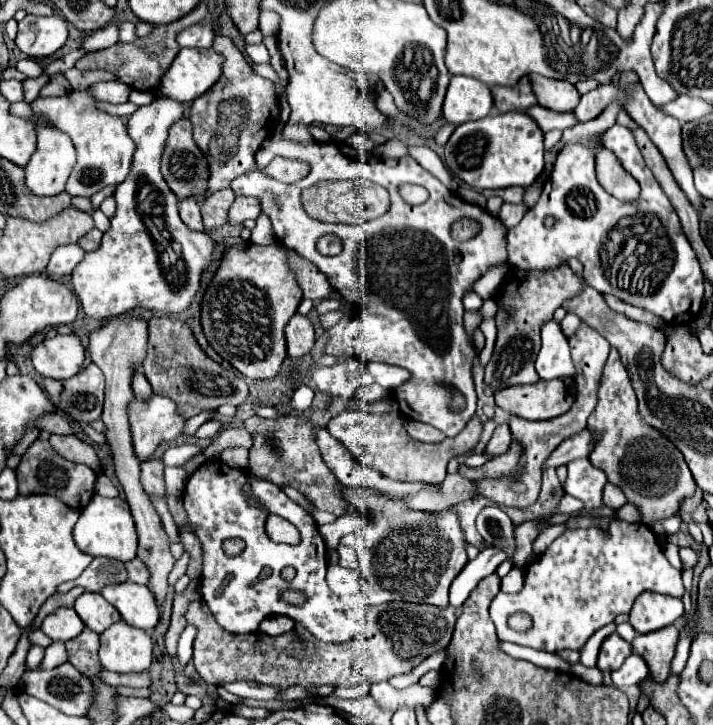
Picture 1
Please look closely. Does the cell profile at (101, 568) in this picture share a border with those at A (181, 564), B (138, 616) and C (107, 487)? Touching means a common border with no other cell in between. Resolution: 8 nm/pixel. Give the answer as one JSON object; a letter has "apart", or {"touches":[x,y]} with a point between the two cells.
{"A":"apart","B":{"touches":[113,584]},"C":"apart"}

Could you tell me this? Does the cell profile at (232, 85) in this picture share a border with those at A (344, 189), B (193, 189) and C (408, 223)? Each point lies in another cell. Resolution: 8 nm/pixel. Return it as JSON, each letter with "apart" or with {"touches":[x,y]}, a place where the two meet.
{"A":"apart","B":{"touches":[203,153]},"C":{"touches":[255,159]}}

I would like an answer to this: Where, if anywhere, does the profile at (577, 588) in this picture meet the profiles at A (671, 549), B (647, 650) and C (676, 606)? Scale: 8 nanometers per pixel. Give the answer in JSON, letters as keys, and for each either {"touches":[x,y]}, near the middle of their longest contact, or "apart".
{"A":{"touches":[668,560]},"B":"apart","C":{"touches":[654,592]}}

